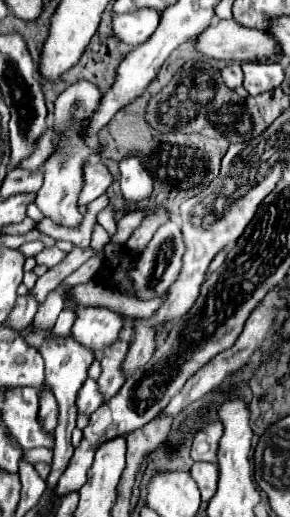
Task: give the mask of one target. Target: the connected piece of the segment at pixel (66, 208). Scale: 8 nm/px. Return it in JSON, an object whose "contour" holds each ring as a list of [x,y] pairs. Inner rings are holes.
{"contour":[[[80,80],[80,82],[72,84],[70,88],[66,88],[56,98],[56,104],[54,104],[54,126],[60,136],[56,142],[56,152],[48,158],[48,162],[44,166],[44,184],[38,190],[36,206],[42,210],[44,216],[52,218],[60,226],[76,228],[82,224],[82,218],[84,218],[78,212],[78,204],[76,204],[78,194],[82,190],[82,164],[88,156],[98,152],[98,146],[90,148],[84,144],[82,128],[84,128],[84,120],[96,110],[100,96],[102,96],[102,92],[94,84]]]}

